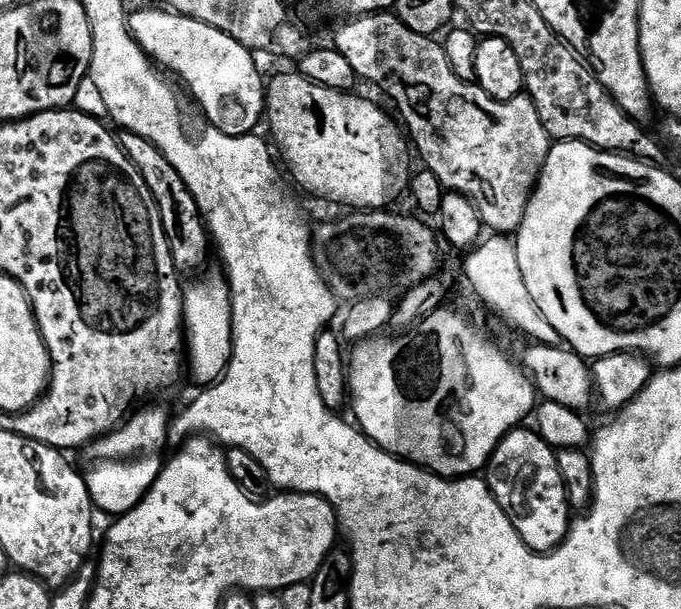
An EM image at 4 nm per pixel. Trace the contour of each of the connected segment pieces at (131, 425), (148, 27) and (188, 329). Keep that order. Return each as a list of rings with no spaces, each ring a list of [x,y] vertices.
[[[144,408],[137,416],[131,416],[108,435],[92,441],[83,449],[81,456],[84,457],[78,460],[93,505],[99,511],[101,508],[109,512],[112,518],[130,511],[147,494],[160,473],[164,448],[169,447],[170,416],[162,409]]]
[[[144,8],[141,12],[134,11],[128,16],[128,29],[133,39],[142,47],[143,52],[157,65],[165,64],[172,72],[177,72],[184,79],[186,87],[192,91],[194,99],[200,103],[207,123],[226,135],[250,135],[257,131],[266,116],[266,80],[260,77],[256,69],[257,57],[246,46],[234,42],[222,30],[214,30],[206,26],[206,22],[198,22],[179,12],[160,8]]]
[[[205,271],[183,289],[186,364],[200,386],[211,386],[223,376],[232,357],[232,291],[223,271]]]

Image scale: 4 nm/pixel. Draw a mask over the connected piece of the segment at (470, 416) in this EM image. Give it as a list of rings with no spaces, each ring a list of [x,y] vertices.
[[[441,306],[420,321],[418,327],[411,333],[412,340],[391,340],[388,334],[376,334],[367,340],[361,340],[350,352],[350,367],[348,370],[348,386],[350,389],[351,407],[356,407],[355,423],[361,432],[373,440],[382,450],[392,456],[399,456],[417,468],[425,469],[436,476],[445,478],[463,478],[487,469],[488,461],[492,459],[494,450],[504,441],[504,437],[517,427],[524,419],[531,417],[536,411],[538,393],[531,376],[527,372],[512,365],[512,360],[492,340],[487,340],[466,317],[460,312],[451,312],[448,306]]]

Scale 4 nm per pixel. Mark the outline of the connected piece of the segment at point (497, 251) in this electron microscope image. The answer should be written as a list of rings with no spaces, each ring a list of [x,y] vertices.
[[[492,234],[489,235],[489,237],[489,240],[487,240],[487,238],[481,239],[479,243],[477,243],[475,247],[473,247],[471,251],[465,255],[469,256],[464,260],[464,276],[466,279],[468,279],[468,284],[470,287],[472,287],[473,294],[476,295],[486,307],[493,308],[493,310],[496,311],[498,315],[502,316],[508,323],[513,324],[513,326],[516,328],[521,328],[521,330],[529,336],[529,341],[538,344],[549,344],[555,348],[561,347],[562,341],[560,335],[558,334],[558,330],[554,330],[554,326],[550,326],[550,322],[546,322],[546,318],[542,318],[542,310],[538,310],[538,305],[535,304],[534,298],[530,295],[530,290],[526,290],[526,278],[522,278],[522,270],[518,266],[518,250],[516,249],[515,239],[508,234]]]

